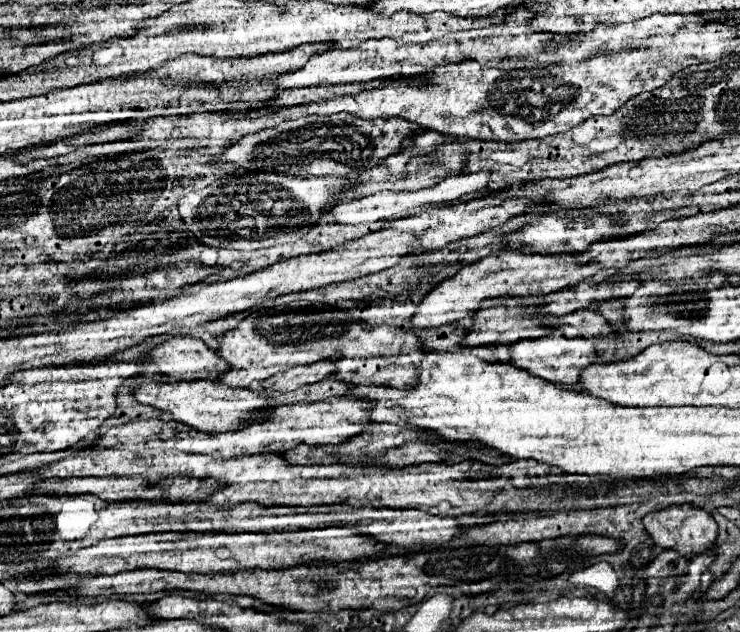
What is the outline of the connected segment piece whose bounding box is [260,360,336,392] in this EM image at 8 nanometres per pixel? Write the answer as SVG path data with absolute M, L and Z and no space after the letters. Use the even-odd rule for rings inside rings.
M322 360L320 364L310 364L310 366L294 366L282 374L274 374L266 380L260 382L262 388L266 390L278 390L278 392L294 392L300 386L306 384L316 384L330 376L334 372L336 360Z

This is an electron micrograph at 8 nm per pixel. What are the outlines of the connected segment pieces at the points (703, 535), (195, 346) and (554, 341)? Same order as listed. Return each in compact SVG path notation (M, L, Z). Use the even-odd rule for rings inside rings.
M684 504L684 506L670 506L670 508L662 510L662 512L648 514L642 522L644 522L646 532L650 534L650 538L654 540L654 544L658 548L676 550L680 556L702 554L718 538L718 524L714 522L714 518L708 512L700 512L700 508L692 508L688 504Z
M176 336L156 346L150 362L160 366L162 374L174 380L206 380L220 378L230 370L230 364L210 350L202 340L190 336Z
M538 338L538 340L520 340L520 344L510 346L512 364L524 368L526 372L550 382L550 384L576 384L580 372L590 364L598 362L598 350L592 340L586 338Z

